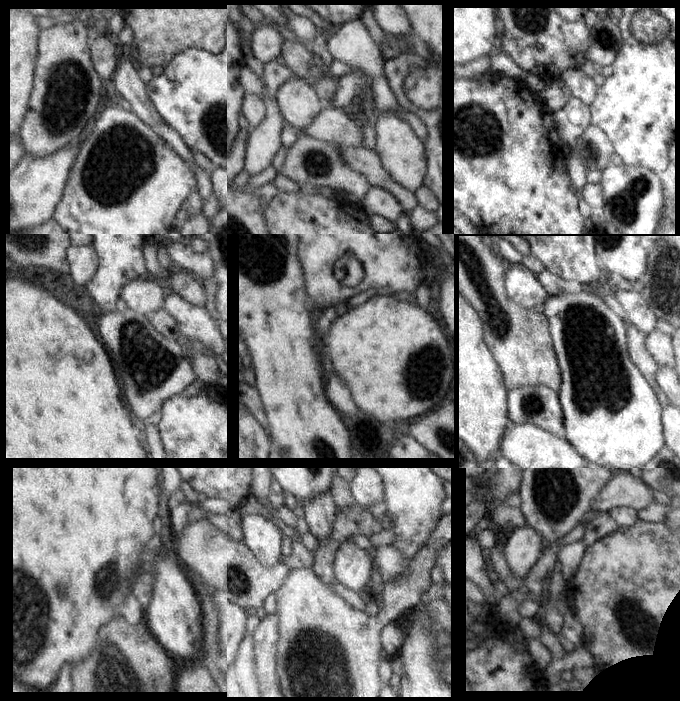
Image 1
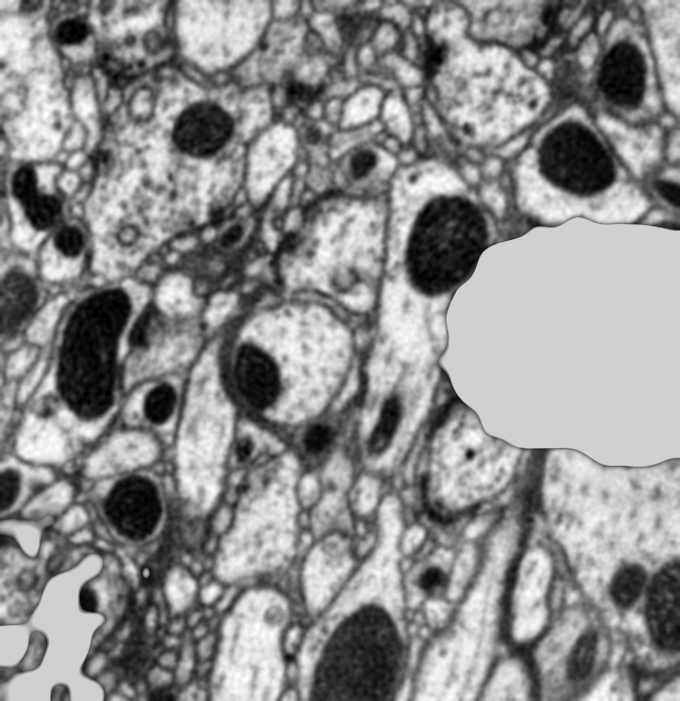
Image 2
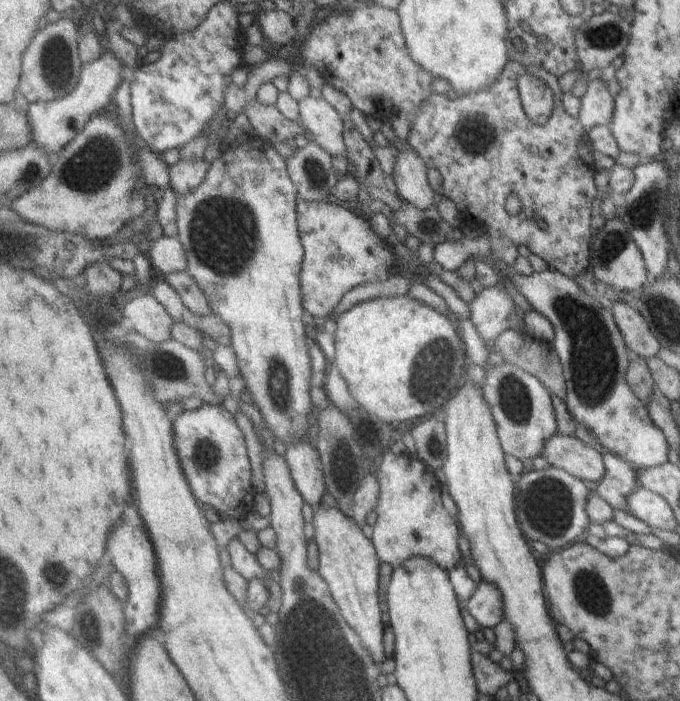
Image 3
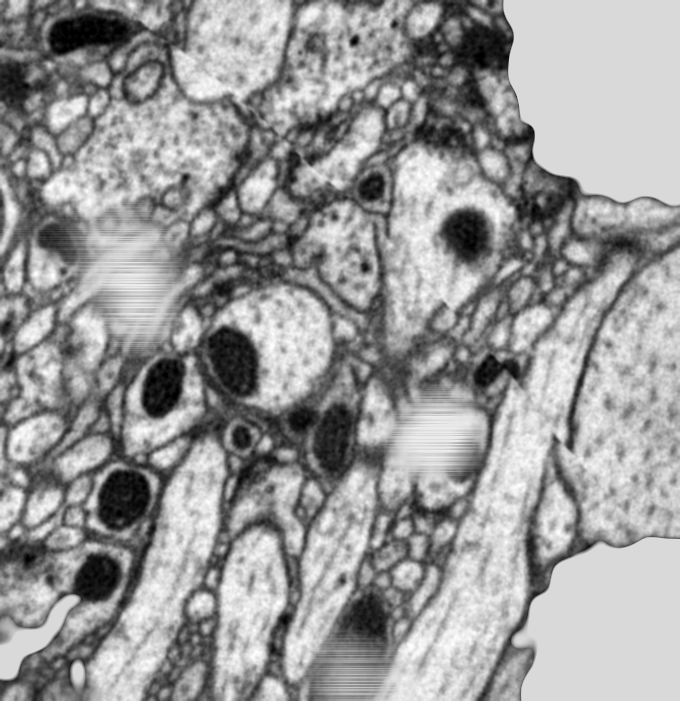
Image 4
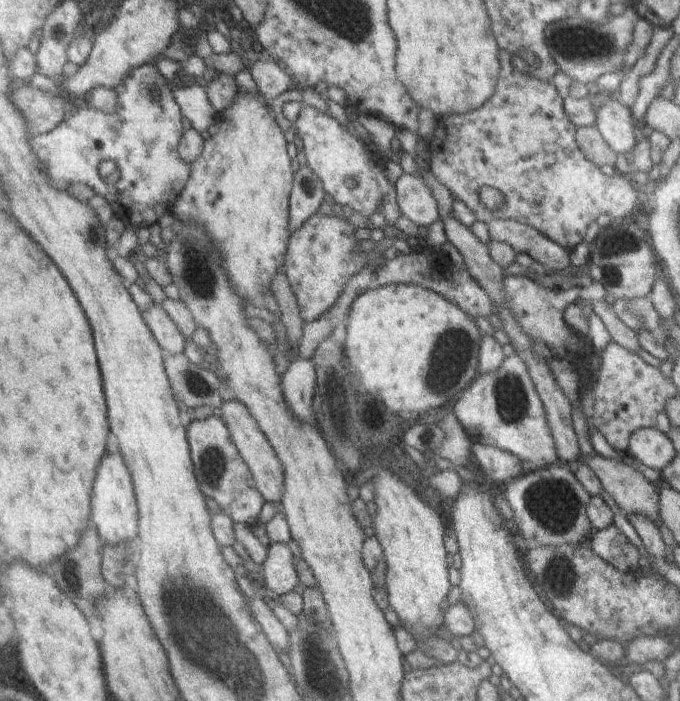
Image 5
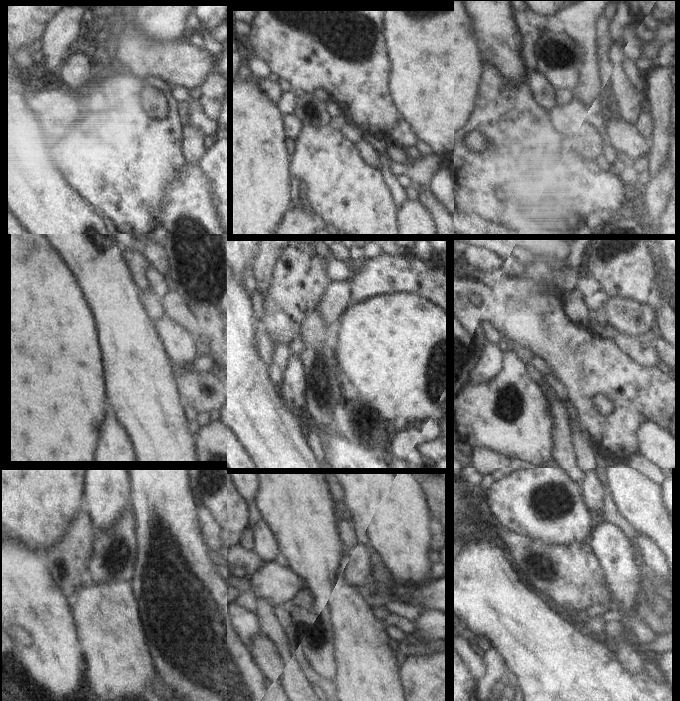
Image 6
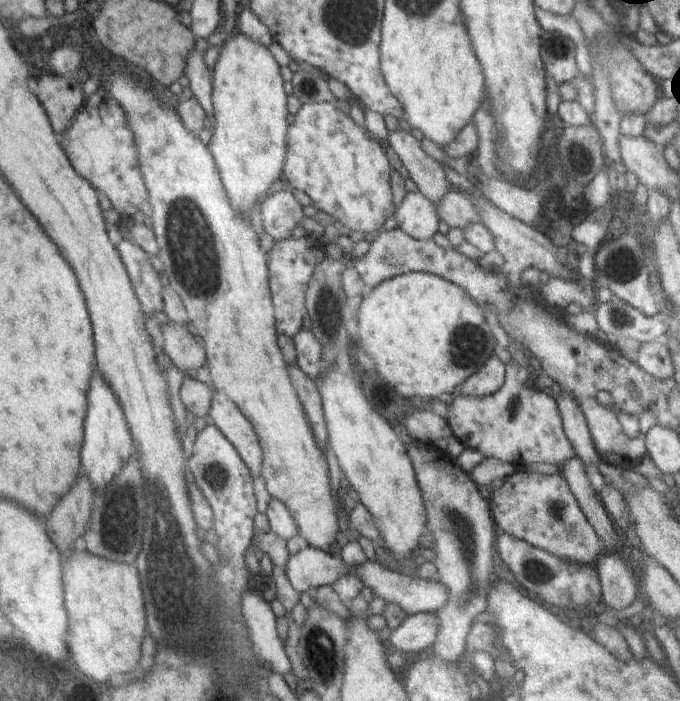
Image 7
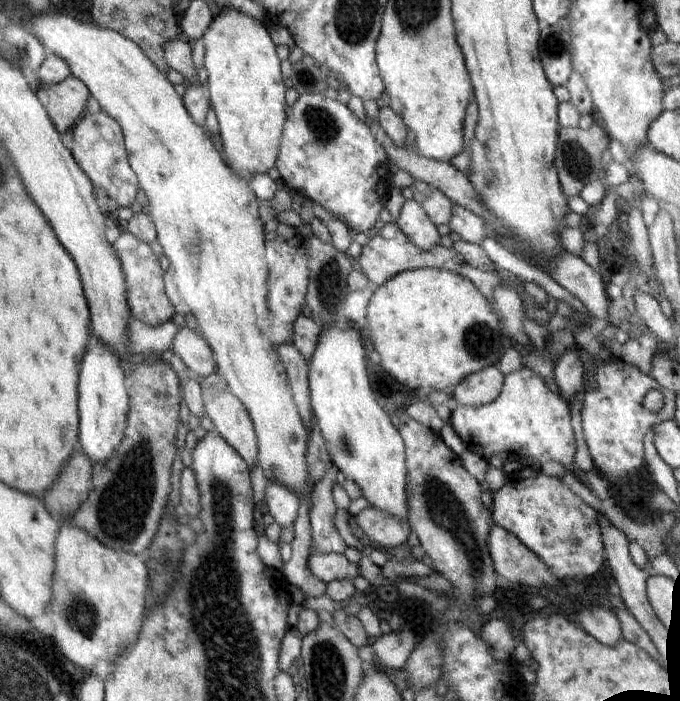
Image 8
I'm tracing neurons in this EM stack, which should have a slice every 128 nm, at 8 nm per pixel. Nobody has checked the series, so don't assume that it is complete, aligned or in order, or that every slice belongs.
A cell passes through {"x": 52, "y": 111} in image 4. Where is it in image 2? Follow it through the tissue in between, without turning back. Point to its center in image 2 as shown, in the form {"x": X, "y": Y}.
{"x": 83, "y": 101}

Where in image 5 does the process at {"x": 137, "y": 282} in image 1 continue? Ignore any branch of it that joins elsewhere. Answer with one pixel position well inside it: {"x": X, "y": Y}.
{"x": 172, "y": 340}

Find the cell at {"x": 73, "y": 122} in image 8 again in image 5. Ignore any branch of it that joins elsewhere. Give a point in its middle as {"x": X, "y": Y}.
{"x": 44, "y": 112}

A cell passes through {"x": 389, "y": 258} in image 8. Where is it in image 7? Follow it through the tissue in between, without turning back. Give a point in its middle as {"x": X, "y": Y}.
{"x": 582, "y": 365}

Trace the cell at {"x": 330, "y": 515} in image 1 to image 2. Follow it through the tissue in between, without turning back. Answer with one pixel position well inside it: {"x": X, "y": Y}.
{"x": 364, "y": 496}

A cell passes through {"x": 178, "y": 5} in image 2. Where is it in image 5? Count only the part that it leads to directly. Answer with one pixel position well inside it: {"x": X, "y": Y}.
{"x": 446, "y": 57}

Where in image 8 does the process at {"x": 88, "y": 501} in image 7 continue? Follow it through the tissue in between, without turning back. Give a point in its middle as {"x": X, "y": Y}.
{"x": 72, "y": 490}

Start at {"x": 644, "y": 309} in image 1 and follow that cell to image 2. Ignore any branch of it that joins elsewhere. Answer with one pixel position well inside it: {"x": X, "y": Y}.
{"x": 39, "y": 332}

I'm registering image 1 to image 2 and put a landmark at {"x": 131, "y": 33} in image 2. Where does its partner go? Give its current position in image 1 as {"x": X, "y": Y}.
{"x": 542, "y": 40}

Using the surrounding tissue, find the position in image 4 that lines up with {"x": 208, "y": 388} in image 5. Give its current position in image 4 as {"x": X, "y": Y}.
{"x": 465, "y": 382}

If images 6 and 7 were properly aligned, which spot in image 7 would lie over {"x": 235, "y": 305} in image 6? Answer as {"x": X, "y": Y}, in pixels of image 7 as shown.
{"x": 247, "y": 291}

